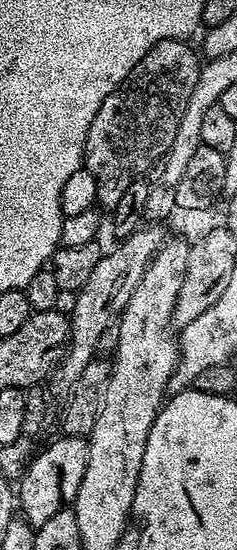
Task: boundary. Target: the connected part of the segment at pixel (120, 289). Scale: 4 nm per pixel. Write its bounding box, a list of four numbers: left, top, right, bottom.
[49,222,167,396]

